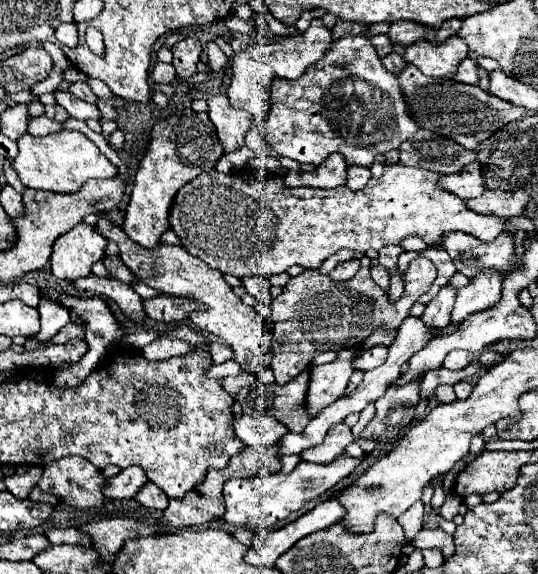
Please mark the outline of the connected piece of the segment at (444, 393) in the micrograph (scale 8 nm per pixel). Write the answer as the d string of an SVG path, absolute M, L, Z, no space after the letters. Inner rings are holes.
M438 386L438 390L434 392L434 396L436 396L436 400L438 400L440 404L444 404L444 402L454 402L454 400L456 400L456 394L454 394L454 388L452 388L452 386Z

